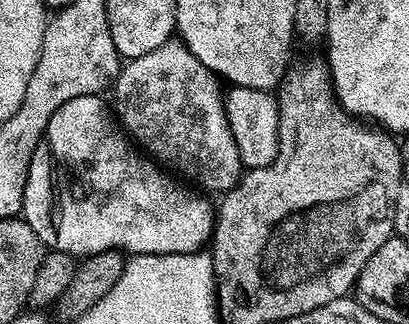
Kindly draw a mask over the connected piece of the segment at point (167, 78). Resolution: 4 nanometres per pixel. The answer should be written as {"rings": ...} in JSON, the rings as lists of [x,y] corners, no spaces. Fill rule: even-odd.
{"rings":[[[172,39],[161,43],[161,47],[157,47],[157,51],[149,51],[149,55],[130,58],[120,68],[113,86],[113,94],[115,93],[113,113],[118,124],[156,162],[162,163],[168,170],[174,171],[176,174],[184,173],[184,175],[179,174],[184,178],[192,177],[196,181],[196,183],[194,182],[196,186],[204,185],[204,187],[199,186],[204,190],[219,189],[218,191],[226,191],[232,189],[239,182],[245,166],[239,157],[237,143],[229,131],[227,117],[223,114],[225,97],[221,89],[219,93],[219,85],[221,86],[220,78],[211,73],[209,67],[205,67],[183,45],[182,41]]]}

